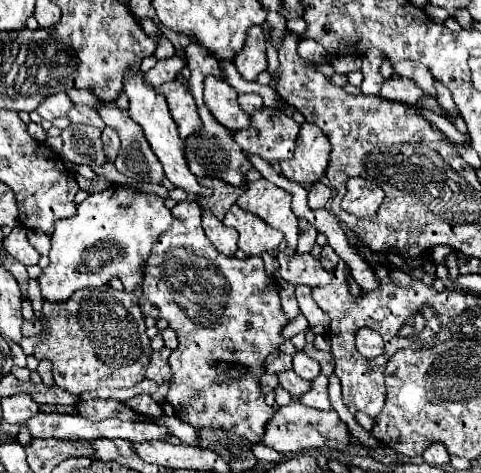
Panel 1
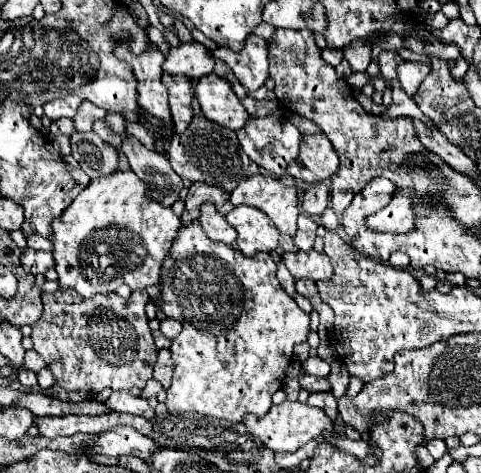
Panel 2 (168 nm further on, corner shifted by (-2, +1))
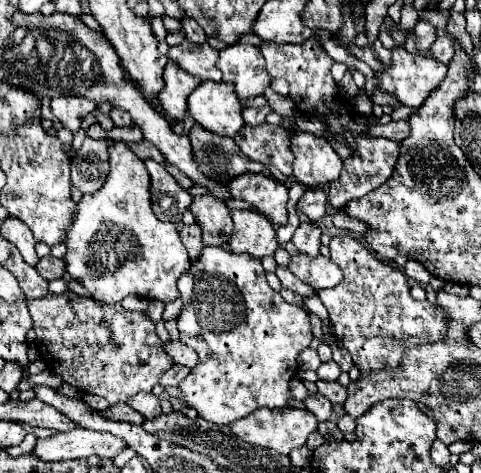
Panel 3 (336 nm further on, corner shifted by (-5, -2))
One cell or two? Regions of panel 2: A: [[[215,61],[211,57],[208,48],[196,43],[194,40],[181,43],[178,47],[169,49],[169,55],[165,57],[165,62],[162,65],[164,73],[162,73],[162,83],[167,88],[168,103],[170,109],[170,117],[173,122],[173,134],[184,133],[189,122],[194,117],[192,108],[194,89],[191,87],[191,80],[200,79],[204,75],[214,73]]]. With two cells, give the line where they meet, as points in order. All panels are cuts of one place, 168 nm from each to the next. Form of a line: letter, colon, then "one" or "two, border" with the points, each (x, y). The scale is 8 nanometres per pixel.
A: two, border (164, 72), (184, 74), (190, 80)

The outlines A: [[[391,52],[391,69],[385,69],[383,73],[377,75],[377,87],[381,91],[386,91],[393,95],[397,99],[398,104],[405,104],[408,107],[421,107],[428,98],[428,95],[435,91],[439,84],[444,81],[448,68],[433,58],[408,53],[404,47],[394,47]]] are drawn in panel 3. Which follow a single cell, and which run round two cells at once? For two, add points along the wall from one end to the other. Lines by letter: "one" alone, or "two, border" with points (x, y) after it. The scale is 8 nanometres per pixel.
A: one

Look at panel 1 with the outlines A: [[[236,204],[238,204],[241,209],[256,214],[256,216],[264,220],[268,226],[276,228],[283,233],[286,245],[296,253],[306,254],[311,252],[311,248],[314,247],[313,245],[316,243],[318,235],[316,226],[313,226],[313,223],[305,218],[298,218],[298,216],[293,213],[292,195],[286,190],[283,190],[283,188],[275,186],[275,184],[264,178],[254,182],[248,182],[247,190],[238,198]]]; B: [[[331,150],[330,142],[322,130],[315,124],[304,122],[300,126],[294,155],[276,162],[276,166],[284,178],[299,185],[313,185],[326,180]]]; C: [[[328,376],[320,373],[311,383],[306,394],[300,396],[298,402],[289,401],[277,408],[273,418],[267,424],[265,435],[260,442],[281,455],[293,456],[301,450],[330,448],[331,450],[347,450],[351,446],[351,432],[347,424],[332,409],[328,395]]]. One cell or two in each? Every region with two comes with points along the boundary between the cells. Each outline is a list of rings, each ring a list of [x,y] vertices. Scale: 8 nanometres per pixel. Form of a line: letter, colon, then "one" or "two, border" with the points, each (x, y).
A: two, border (298, 218), (298, 239), (295, 251)
B: one
C: two, border (298, 402), (301, 401), (317, 409), (331, 409)

